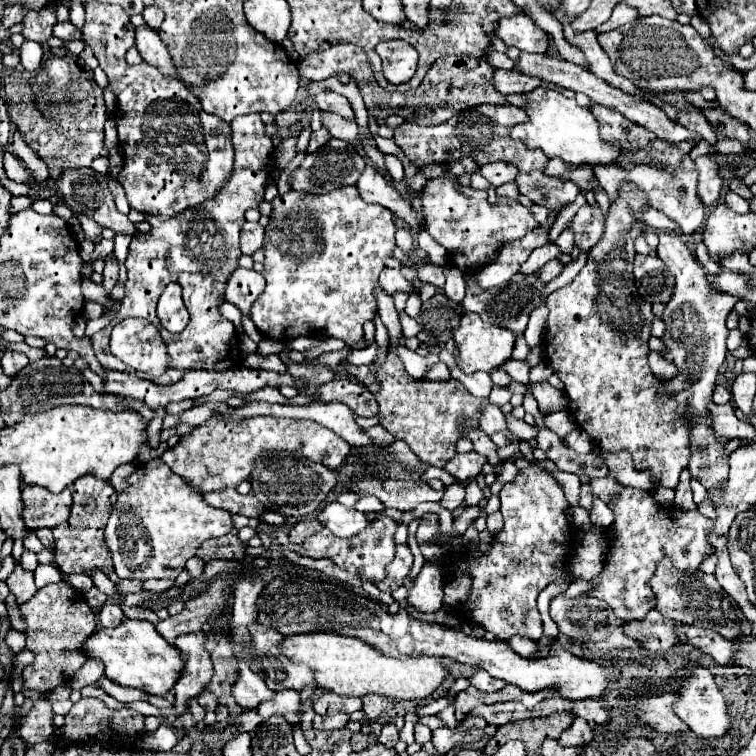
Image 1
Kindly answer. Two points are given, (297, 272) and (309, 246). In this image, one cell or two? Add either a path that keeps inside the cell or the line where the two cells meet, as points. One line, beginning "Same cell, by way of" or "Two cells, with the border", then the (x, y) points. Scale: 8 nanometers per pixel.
Same cell, by way of (298, 272)

